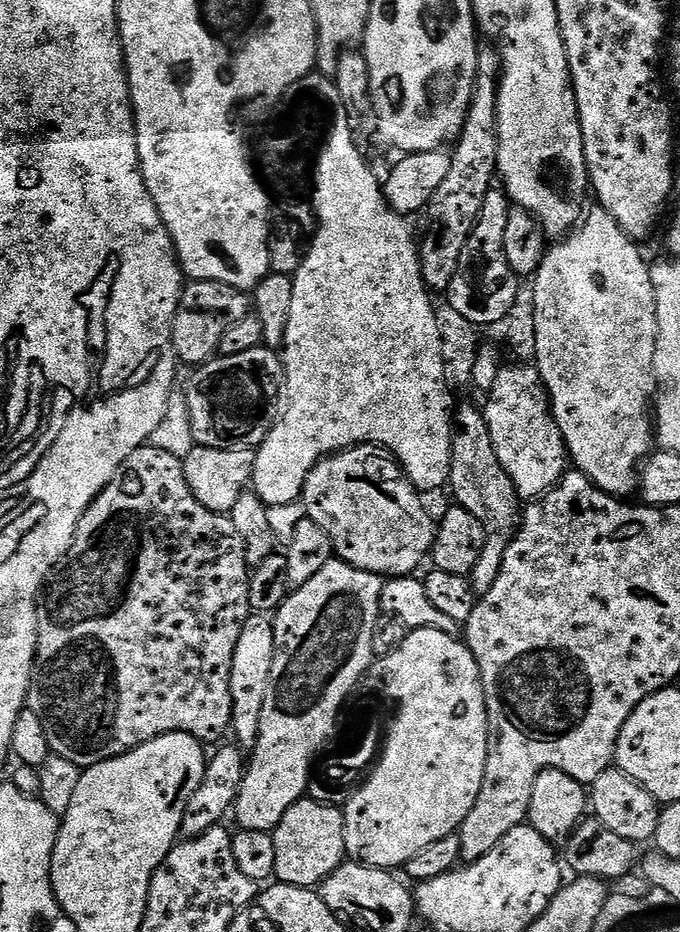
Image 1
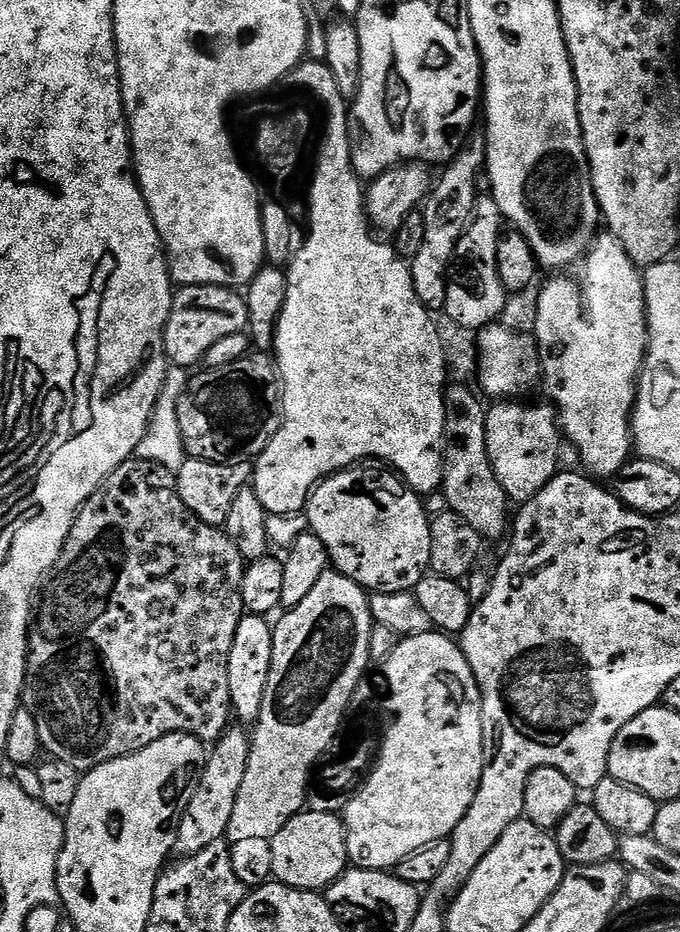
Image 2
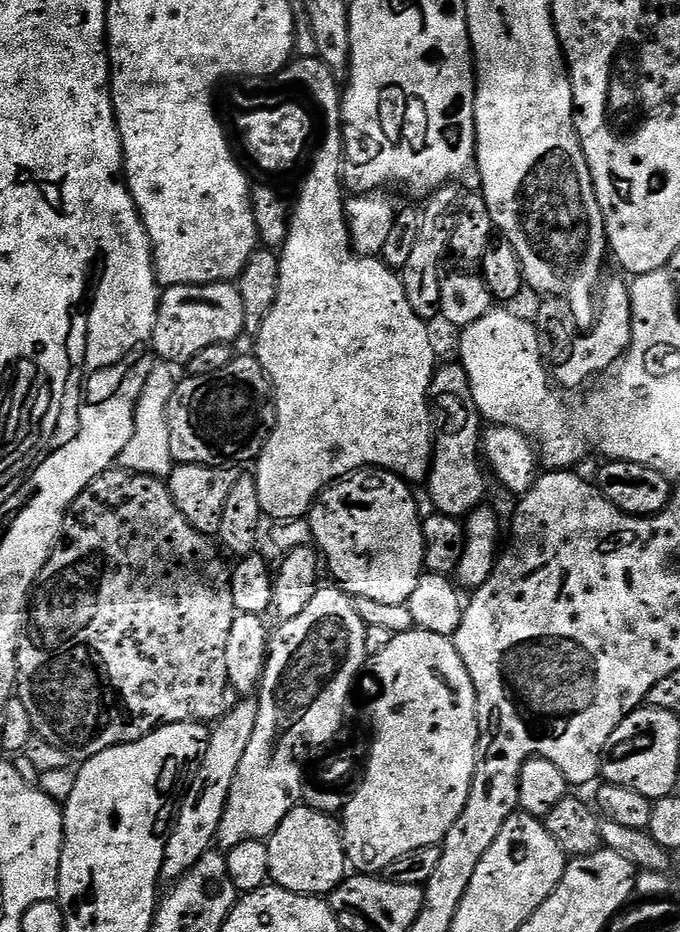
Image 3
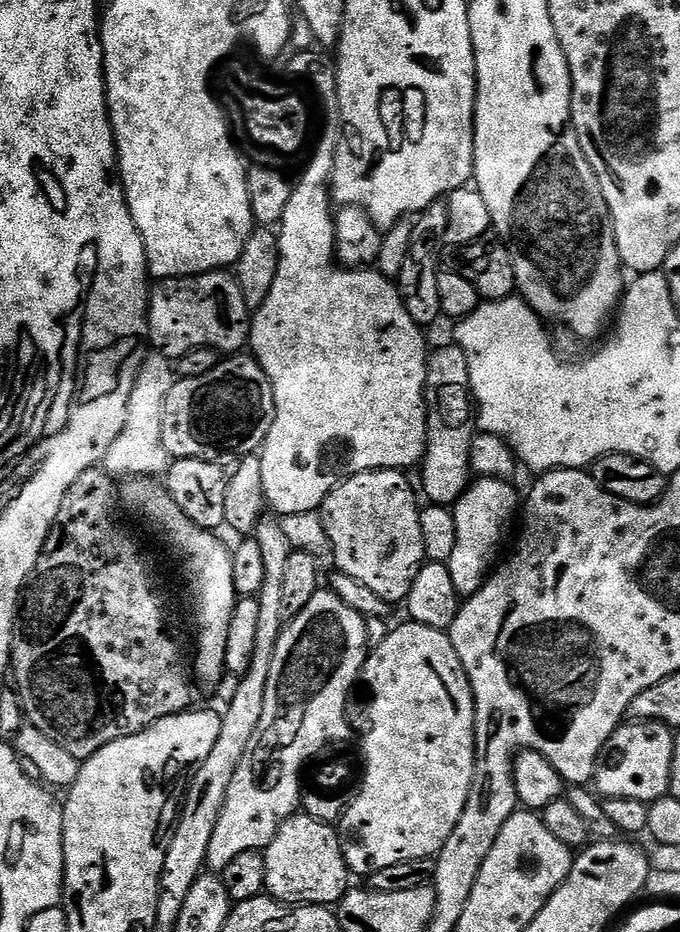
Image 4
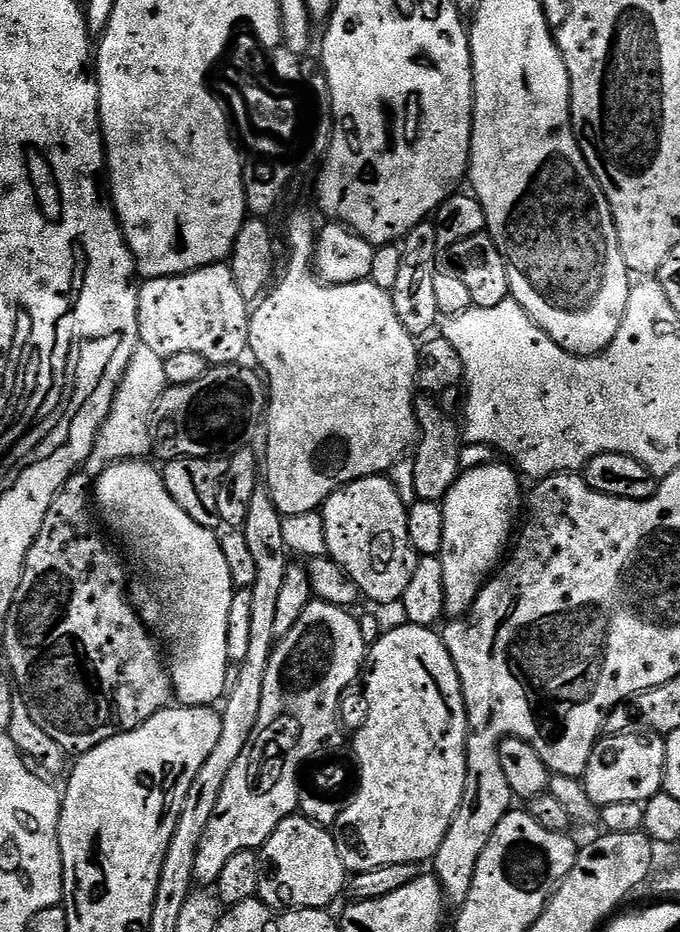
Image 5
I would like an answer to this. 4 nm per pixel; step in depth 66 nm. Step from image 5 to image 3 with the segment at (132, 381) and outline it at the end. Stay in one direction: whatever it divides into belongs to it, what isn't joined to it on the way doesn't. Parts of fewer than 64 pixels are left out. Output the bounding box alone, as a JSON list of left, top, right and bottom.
[119,362,178,477]

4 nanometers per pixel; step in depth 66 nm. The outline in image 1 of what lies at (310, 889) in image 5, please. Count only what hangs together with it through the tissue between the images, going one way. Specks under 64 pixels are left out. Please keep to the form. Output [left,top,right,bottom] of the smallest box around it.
[272,798,345,889]

